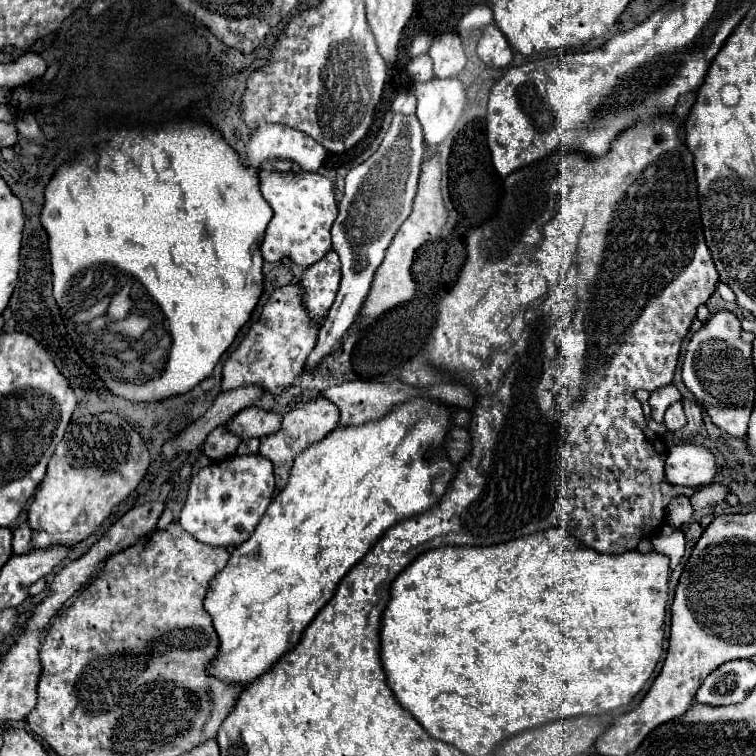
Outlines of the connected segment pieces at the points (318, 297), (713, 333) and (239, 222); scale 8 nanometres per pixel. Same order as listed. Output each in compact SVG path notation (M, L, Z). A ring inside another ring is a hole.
M330 250L322 260L306 268L300 278L300 284L306 290L306 306L310 310L310 318L322 322L334 302L340 284L338 254Z
M722 310L710 316L710 320L692 336L686 348L682 380L720 430L744 440L754 408L754 370L752 346L740 340L740 332L740 320L734 312Z
M174 124L146 132L136 128L126 132L110 130L92 140L102 140L102 144L96 148L88 146L74 164L64 164L44 192L46 202L40 222L48 232L54 298L60 310L66 310L70 282L82 270L90 270L90 266L118 266L118 270L134 274L146 286L150 302L158 306L158 314L166 318L166 330L170 330L166 374L150 378L150 382L102 380L108 390L130 402L184 394L214 370L260 300L264 290L264 258L258 250L272 218L272 208L260 194L256 170L244 168L236 152L206 124Z

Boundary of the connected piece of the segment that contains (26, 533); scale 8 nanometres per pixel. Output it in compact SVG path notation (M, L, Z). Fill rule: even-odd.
M18 524L14 530L14 540L12 540L12 552L14 554L22 554L22 552L28 552L30 550L30 542L32 542L32 532L28 528L28 524Z

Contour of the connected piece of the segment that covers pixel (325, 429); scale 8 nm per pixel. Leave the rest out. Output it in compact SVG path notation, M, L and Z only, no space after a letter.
M318 398L318 400L308 402L302 408L296 408L296 410L290 410L288 414L284 414L280 430L270 434L270 436L260 438L260 454L270 458L270 462L274 464L274 476L276 476L278 490L282 490L286 486L286 482L288 482L288 474L290 474L290 468L294 464L294 456L298 452L302 452L304 448L308 448L310 444L324 438L324 434L332 432L338 426L338 420L340 420L338 406L332 404L326 398Z

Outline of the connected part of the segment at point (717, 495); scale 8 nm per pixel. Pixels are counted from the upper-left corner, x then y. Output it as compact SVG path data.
M712 482L712 484L708 484L708 486L698 488L698 490L690 496L690 502L692 502L694 510L702 510L702 508L714 504L714 502L724 500L726 494L728 494L728 488L726 488L724 484L716 484L716 482Z

